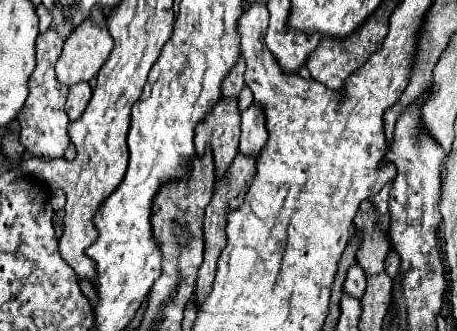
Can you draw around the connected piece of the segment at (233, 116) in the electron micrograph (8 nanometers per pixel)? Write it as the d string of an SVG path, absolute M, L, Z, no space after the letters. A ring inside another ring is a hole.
M224 99L216 103L212 115L200 127L196 127L196 153L204 157L206 145L212 147L216 163L216 179L224 179L230 163L238 155L240 139L240 113L236 99Z

